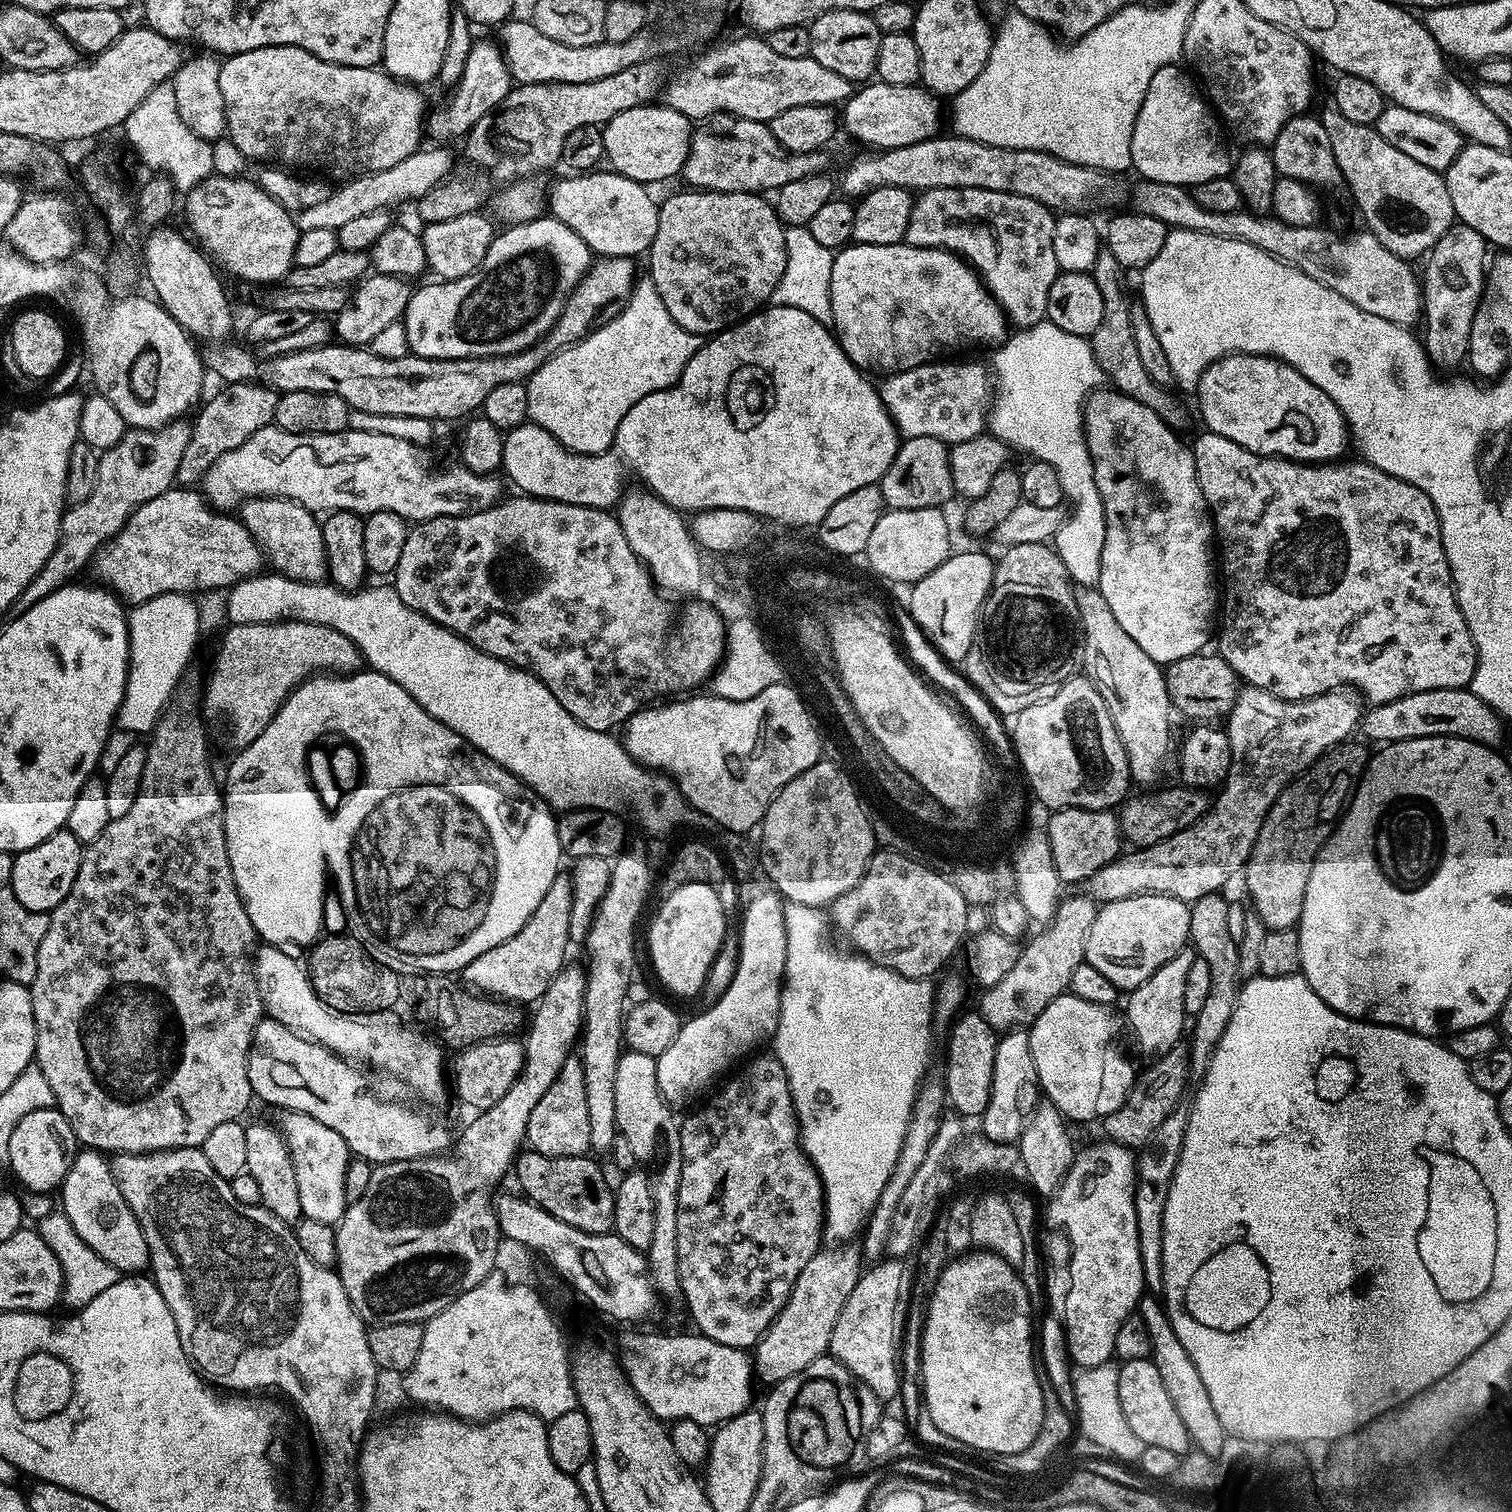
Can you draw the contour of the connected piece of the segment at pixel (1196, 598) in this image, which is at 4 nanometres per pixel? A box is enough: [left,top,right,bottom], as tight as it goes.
[1082,386,1218,666]

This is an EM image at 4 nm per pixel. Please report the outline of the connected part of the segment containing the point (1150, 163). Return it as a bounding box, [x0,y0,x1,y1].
[1132,64,1234,186]

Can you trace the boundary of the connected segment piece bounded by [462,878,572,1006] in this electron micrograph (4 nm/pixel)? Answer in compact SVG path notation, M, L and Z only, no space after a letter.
M556 879L550 890L546 890L542 902L538 902L538 910L530 914L522 930L518 930L518 934L514 934L506 942L486 950L486 954L478 954L478 958L474 958L474 962L470 962L462 970L462 976L469 980L467 983L477 993L489 998L499 998L517 1006L539 1001L552 979L565 967L564 951L570 948L568 931L571 905L571 879Z

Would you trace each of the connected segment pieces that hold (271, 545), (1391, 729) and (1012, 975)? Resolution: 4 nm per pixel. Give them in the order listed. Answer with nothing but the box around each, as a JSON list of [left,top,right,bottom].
[[238,497,327,583],[1358,688,1505,750],[978,895,1098,1034]]

